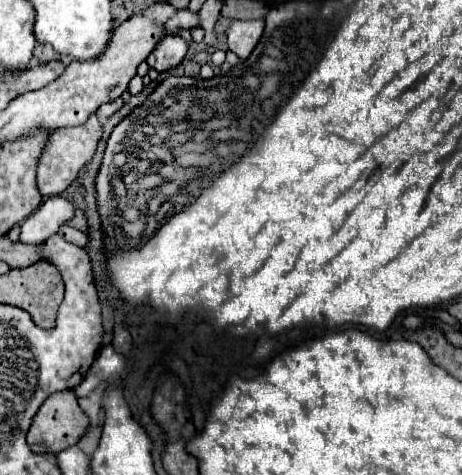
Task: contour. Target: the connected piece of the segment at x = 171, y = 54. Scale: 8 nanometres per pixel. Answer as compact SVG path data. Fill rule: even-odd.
M165 33L159 39L155 51L147 57L147 63L149 63L149 67L153 67L157 71L165 71L169 67L179 65L183 61L187 49L189 49L189 43L181 35Z

